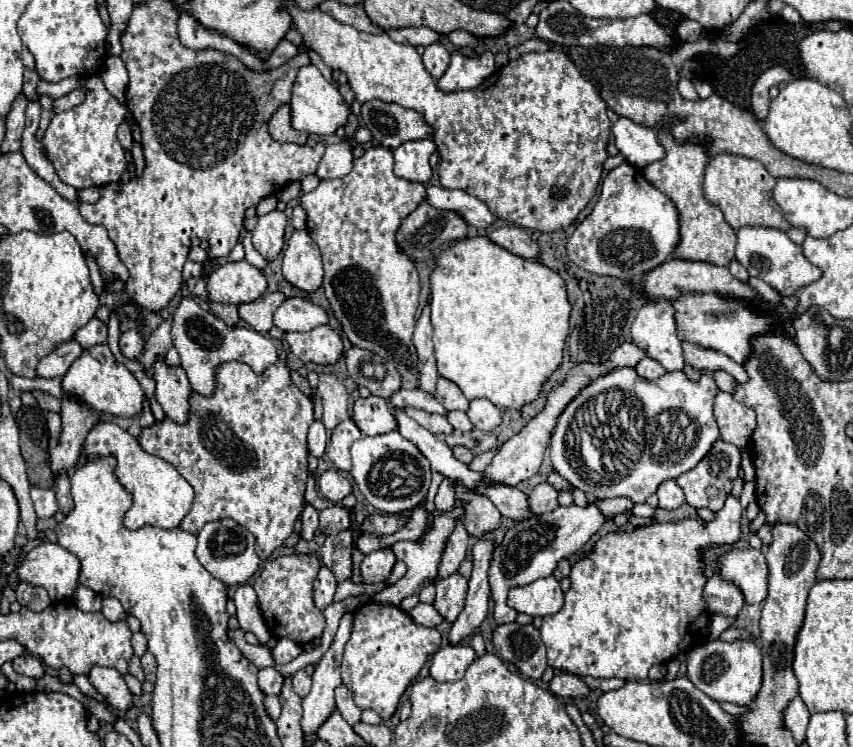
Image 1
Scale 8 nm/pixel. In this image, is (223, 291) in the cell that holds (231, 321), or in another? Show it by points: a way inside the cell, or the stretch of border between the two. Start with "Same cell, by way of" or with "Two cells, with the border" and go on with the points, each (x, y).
Two cells, with the border (209, 302), (228, 303), (238, 306)

